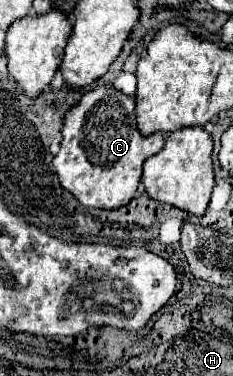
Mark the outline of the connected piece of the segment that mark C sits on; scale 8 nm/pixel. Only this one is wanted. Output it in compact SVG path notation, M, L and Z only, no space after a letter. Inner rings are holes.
M100 85L88 91L76 107L66 113L60 153L54 157L54 167L60 185L70 191L80 205L98 209L126 207L136 195L142 163L164 147L164 135L138 135L134 117L134 97L116 91L110 85Z

